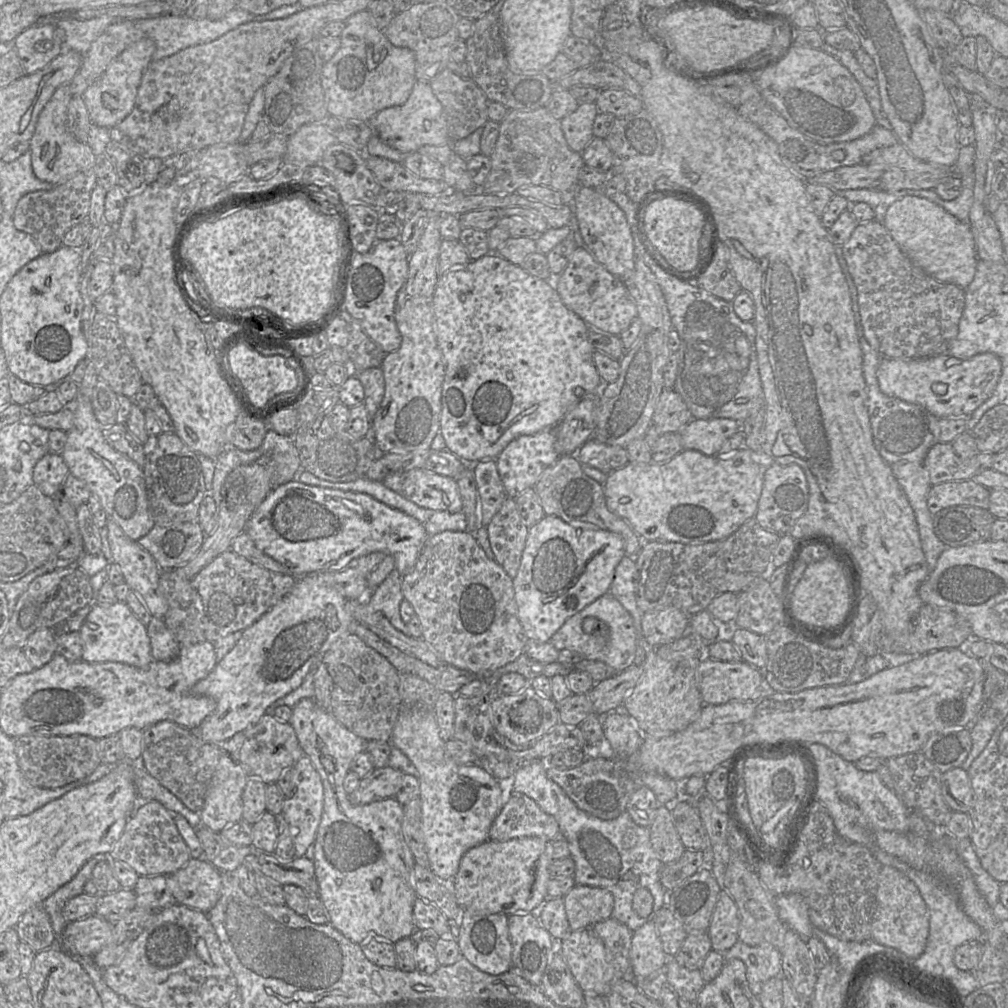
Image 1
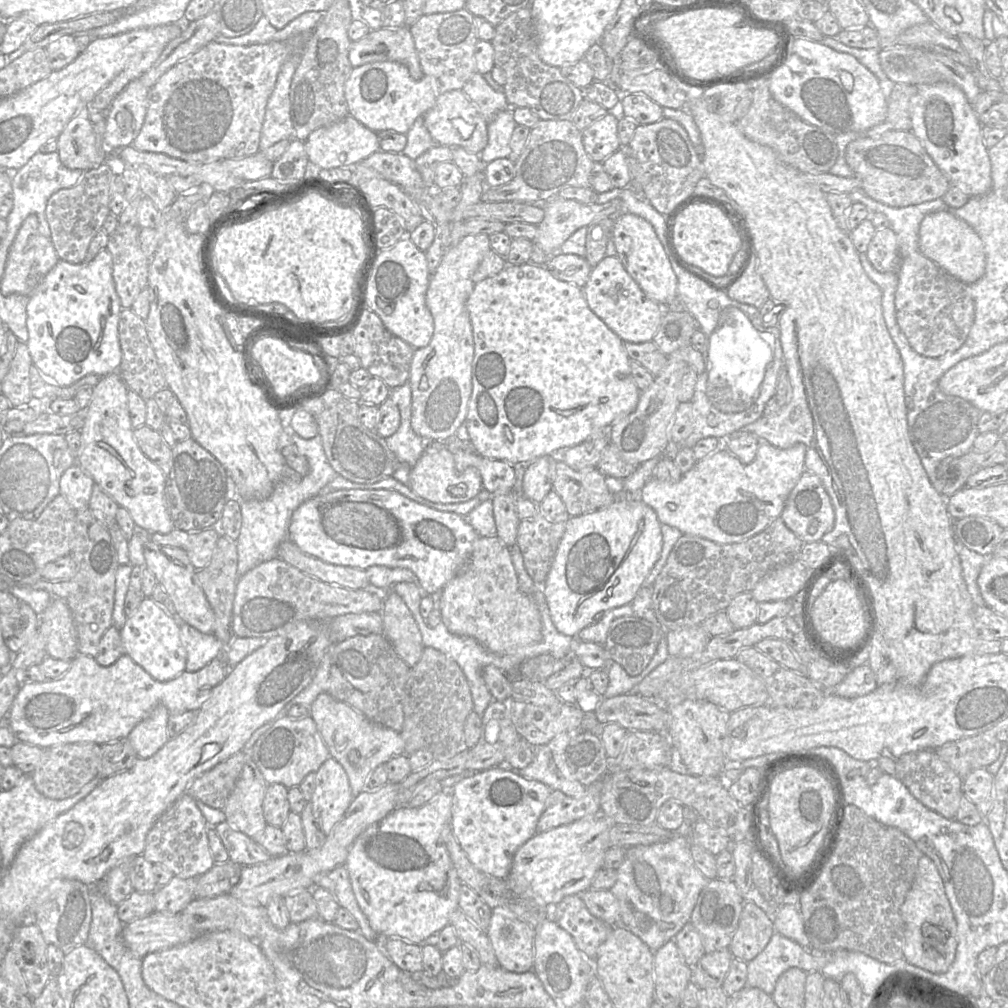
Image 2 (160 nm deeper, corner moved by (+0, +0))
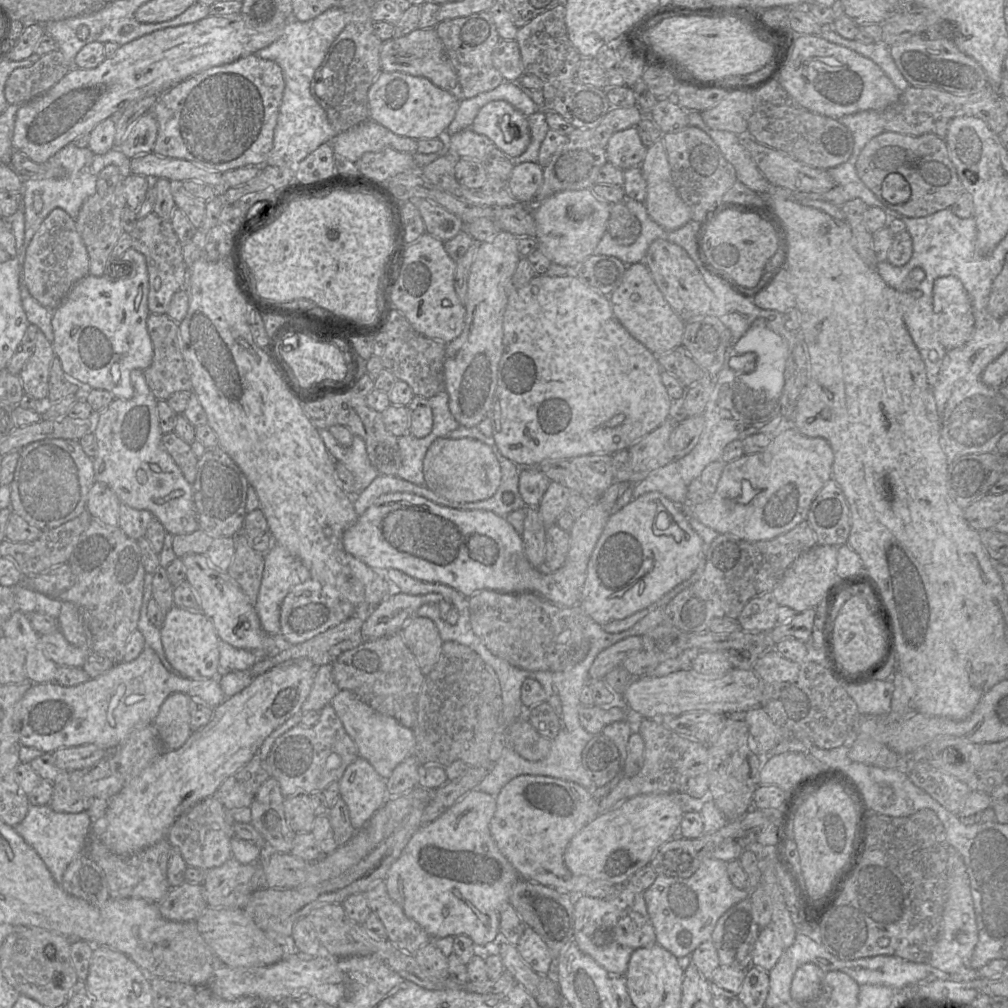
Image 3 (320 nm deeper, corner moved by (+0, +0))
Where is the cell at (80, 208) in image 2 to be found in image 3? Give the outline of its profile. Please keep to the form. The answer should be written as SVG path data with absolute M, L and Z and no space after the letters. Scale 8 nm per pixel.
M121 183L112 193L96 192L87 198L75 218L77 231L88 252L89 274L92 276L101 277L105 275L108 262L111 259L111 253L124 233L121 223L124 208L126 208L126 200Z

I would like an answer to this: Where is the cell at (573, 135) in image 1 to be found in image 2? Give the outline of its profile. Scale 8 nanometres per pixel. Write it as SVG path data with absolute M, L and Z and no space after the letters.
M610 112L581 131L583 146L595 162L603 162L622 148L617 134L618 119Z

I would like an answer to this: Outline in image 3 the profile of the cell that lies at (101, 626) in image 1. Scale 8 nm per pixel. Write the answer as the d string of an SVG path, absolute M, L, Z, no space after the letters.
M173 606L166 612L159 628L163 652L176 675L190 679L217 678L219 665L219 643L212 621L202 612L189 612Z

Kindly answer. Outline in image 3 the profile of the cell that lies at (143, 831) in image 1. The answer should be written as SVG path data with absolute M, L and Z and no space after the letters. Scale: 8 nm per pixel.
M214 797L205 798L180 815L165 838L177 850L187 866L204 870L222 866L231 856L231 833L227 810Z

